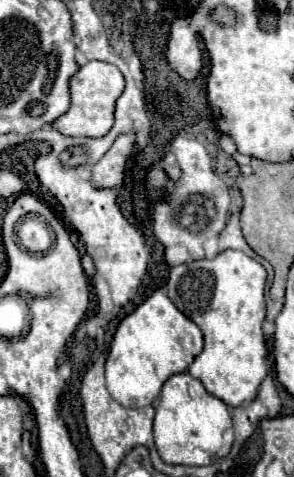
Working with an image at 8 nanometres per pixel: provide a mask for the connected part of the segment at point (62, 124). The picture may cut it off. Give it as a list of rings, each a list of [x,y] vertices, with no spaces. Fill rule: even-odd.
[[[90,60],[88,64],[80,66],[78,72],[70,78],[72,106],[64,116],[60,116],[54,122],[54,128],[66,136],[100,138],[100,136],[108,134],[108,130],[114,124],[114,106],[116,106],[116,100],[120,98],[120,94],[124,92],[124,84],[126,84],[124,76],[114,64]]]

